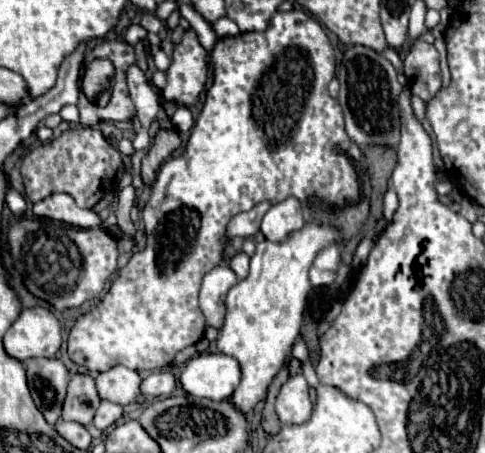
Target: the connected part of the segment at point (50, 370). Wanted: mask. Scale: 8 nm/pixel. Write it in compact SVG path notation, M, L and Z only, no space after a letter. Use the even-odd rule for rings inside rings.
M28 359L24 361L24 369L28 375L30 395L46 417L46 421L54 427L60 419L62 401L66 397L66 387L70 381L70 373L62 365L60 359Z

